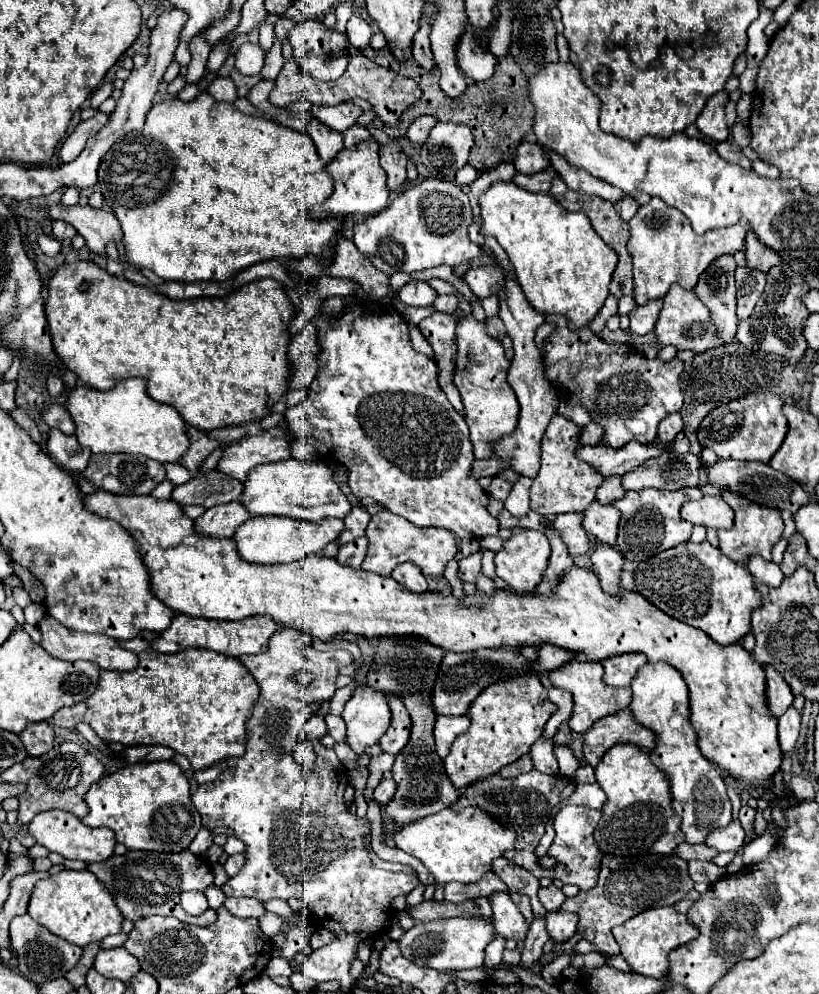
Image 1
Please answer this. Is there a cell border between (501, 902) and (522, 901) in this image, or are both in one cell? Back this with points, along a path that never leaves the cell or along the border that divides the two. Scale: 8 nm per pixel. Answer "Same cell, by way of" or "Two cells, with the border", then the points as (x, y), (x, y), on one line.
Two cells, with the border (510, 894), (513, 903), (515, 903), (517, 909), (525, 917), (526, 924), (529, 925)

